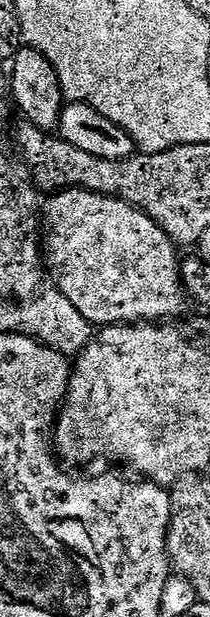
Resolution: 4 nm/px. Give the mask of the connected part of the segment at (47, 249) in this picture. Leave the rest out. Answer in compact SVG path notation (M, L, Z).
M66 188L63 192L57 192L47 197L42 208L42 256L46 261L46 268L52 271L52 280L55 291L61 292L70 302L82 318L86 318L93 326L111 326L114 324L134 324L137 322L160 322L165 318L176 318L186 303L185 290L178 290L181 284L181 272L174 272L172 260L152 260L152 244L138 244L138 230L126 230L126 222L108 222L106 220L106 204L102 202L103 195L98 192L88 192L85 188Z

